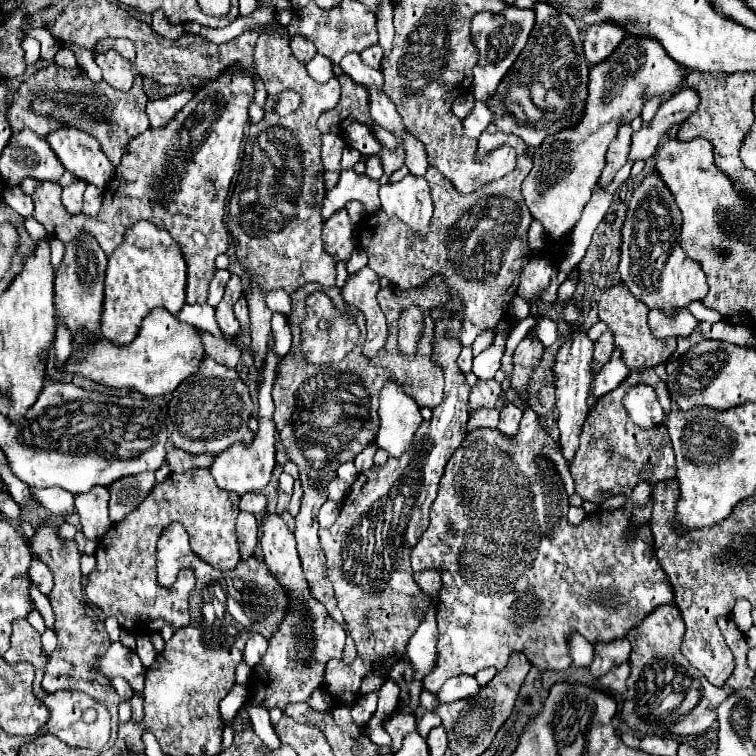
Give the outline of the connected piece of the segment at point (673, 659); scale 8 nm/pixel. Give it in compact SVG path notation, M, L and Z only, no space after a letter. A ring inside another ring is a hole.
M661 605L655 611L651 611L633 631L629 631L627 639L633 647L629 667L631 675L627 679L627 699L623 703L621 715L623 721L627 723L629 729L639 731L641 735L659 735L659 737L669 737L665 731L675 731L677 735L699 735L705 733L713 721L717 719L717 703L729 695L729 691L737 691L737 687L751 687L755 671L747 667L747 641L745 635L739 631L735 621L731 617L721 617L719 619L719 629L731 647L735 655L735 671L733 675L725 681L723 687L713 687L705 679L697 679L697 669L689 665L689 661L679 655L679 645L683 639L683 617L681 611L675 605ZM693 689L703 691L703 697L699 703L689 711L689 713L677 713L675 709L681 705L685 691Z

